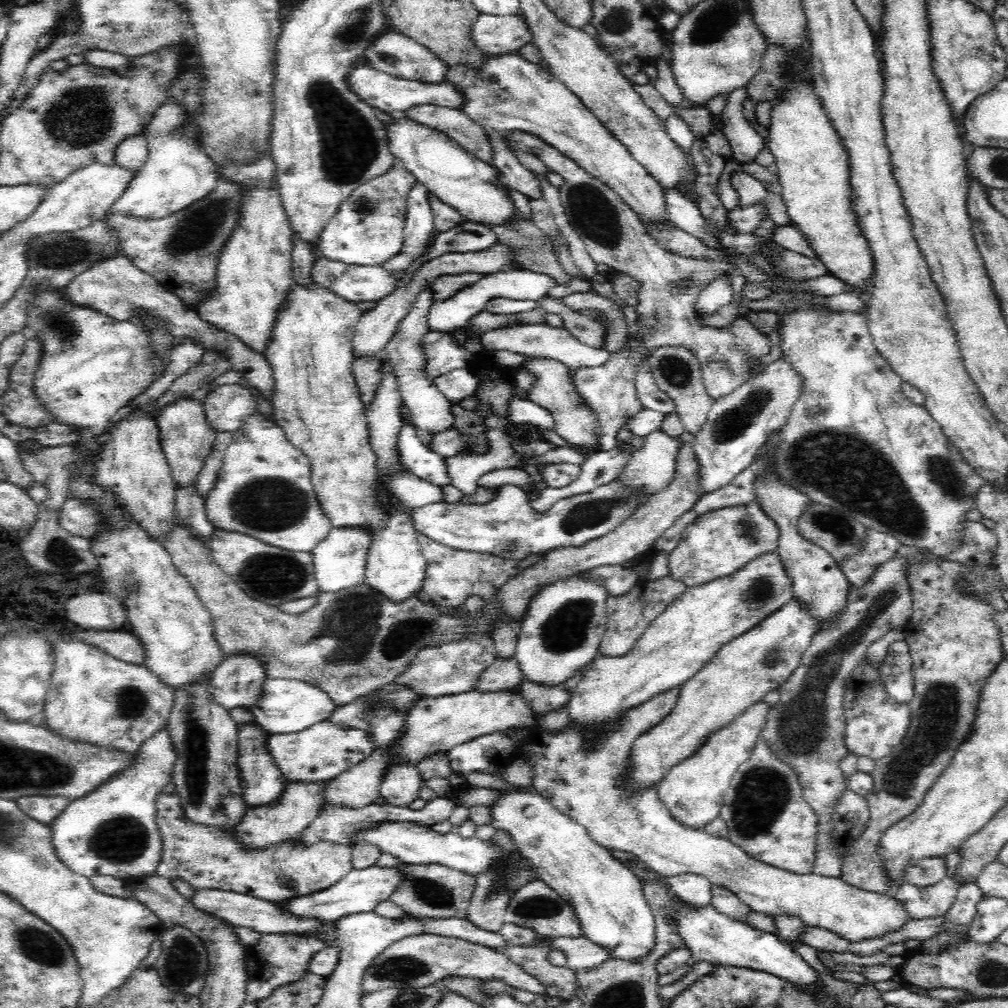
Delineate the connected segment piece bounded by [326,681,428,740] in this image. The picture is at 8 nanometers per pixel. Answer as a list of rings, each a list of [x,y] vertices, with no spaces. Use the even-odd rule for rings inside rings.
[[[392,682],[384,684],[380,688],[376,688],[372,692],[358,696],[357,700],[351,701],[348,704],[343,704],[340,707],[334,708],[334,712],[330,714],[330,718],[326,721],[328,725],[340,728],[342,731],[355,731],[362,733],[368,740],[373,740],[375,731],[377,730],[378,713],[392,712],[400,719],[408,719],[414,708],[428,698],[424,692],[419,692],[415,686],[403,684],[402,682]]]

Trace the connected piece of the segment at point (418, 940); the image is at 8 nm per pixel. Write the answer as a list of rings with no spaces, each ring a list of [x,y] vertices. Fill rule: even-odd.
[[[430,934],[409,936],[390,944],[366,971],[362,987],[365,994],[370,996],[390,988],[424,988],[438,985],[443,983],[443,980],[453,978],[480,980],[484,983],[495,980],[514,990],[539,995],[545,992],[543,986],[534,978],[528,976],[516,964],[512,964],[506,953],[496,952],[492,947],[474,944],[468,940]]]

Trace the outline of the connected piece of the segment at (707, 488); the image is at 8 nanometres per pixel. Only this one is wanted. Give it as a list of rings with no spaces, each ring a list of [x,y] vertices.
[[[780,358],[768,364],[768,370],[757,380],[742,383],[725,399],[713,402],[704,424],[694,434],[692,450],[698,465],[698,499],[729,486],[738,475],[754,463],[757,452],[767,439],[767,434],[782,428],[791,415],[792,405],[799,397],[801,380]]]

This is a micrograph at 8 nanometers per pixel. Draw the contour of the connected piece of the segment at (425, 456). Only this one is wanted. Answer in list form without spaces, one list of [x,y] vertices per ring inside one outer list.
[[[406,424],[400,434],[401,451],[406,465],[421,476],[440,487],[454,486],[454,477],[450,475],[448,459],[434,450],[428,450],[416,438],[414,426]]]

